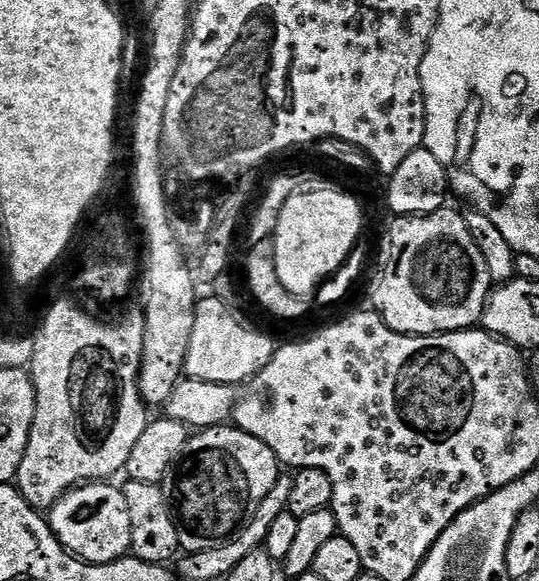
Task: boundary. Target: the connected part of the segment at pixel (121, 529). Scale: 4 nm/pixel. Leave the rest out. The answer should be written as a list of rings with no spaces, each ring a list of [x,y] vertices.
[[[109,481],[86,483],[68,491],[60,501],[48,512],[49,527],[55,537],[78,559],[87,563],[110,563],[116,559],[124,559],[131,551],[131,512],[127,509],[125,492],[120,486],[112,487]]]

